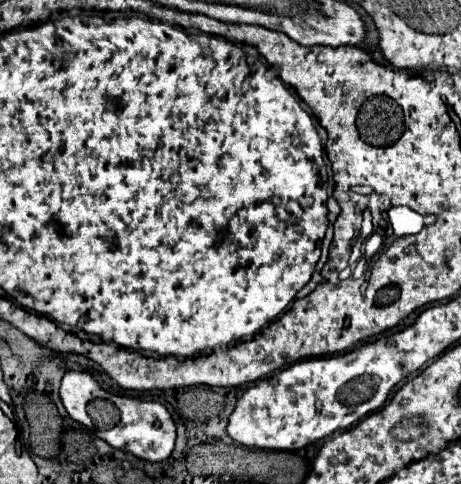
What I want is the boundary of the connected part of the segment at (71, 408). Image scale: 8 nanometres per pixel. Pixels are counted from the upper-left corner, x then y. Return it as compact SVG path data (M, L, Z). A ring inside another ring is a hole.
M68 370L62 378L60 386L60 398L76 422L84 424L88 430L92 430L98 438L106 440L110 446L132 452L138 458L150 460L150 462L162 462L166 460L174 450L176 440L176 424L160 402L142 402L138 398L128 396L116 396L100 388L96 378L86 370Z

